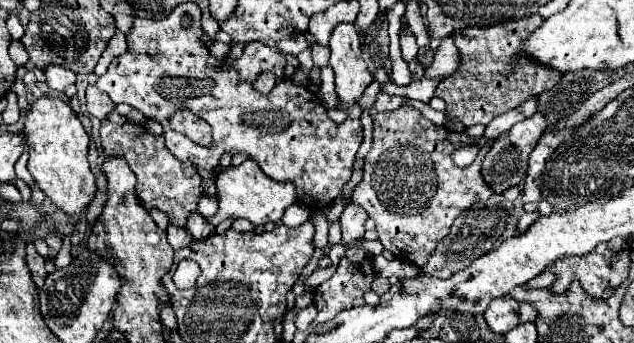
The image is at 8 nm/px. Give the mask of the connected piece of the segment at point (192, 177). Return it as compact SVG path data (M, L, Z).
M102 122L100 126L100 144L104 148L104 156L106 158L124 158L130 166L130 170L136 174L138 182L136 182L136 198L140 200L140 204L146 210L162 210L168 220L178 226L184 228L186 220L192 212L196 212L198 208L198 200L204 196L204 188L202 188L202 178L196 172L194 164L190 162L180 162L174 154L170 154L170 150L164 146L164 136L154 136L152 132L148 132L144 126L136 126L136 124L112 124L112 122Z

